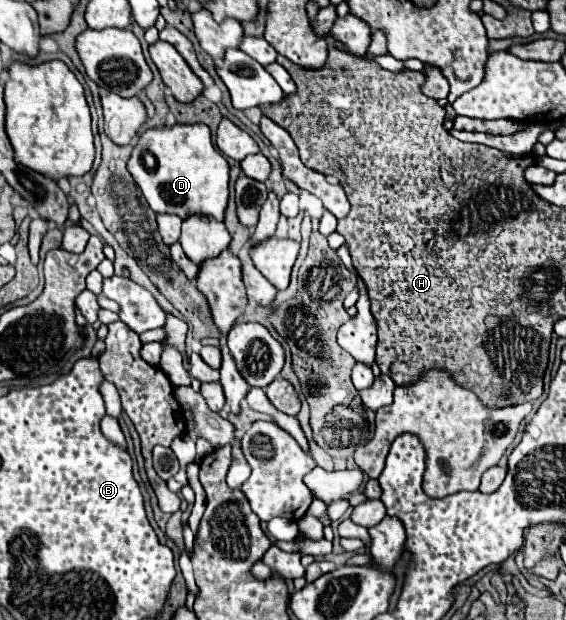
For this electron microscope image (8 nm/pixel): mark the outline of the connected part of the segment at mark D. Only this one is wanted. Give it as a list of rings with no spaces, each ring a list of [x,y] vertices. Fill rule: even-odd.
[[[175,124],[173,128],[153,128],[139,136],[127,164],[135,182],[139,184],[147,204],[157,214],[177,214],[187,218],[191,214],[225,218],[229,202],[229,164],[213,148],[211,130],[205,124]],[[145,154],[155,158],[155,168],[145,164]]]

